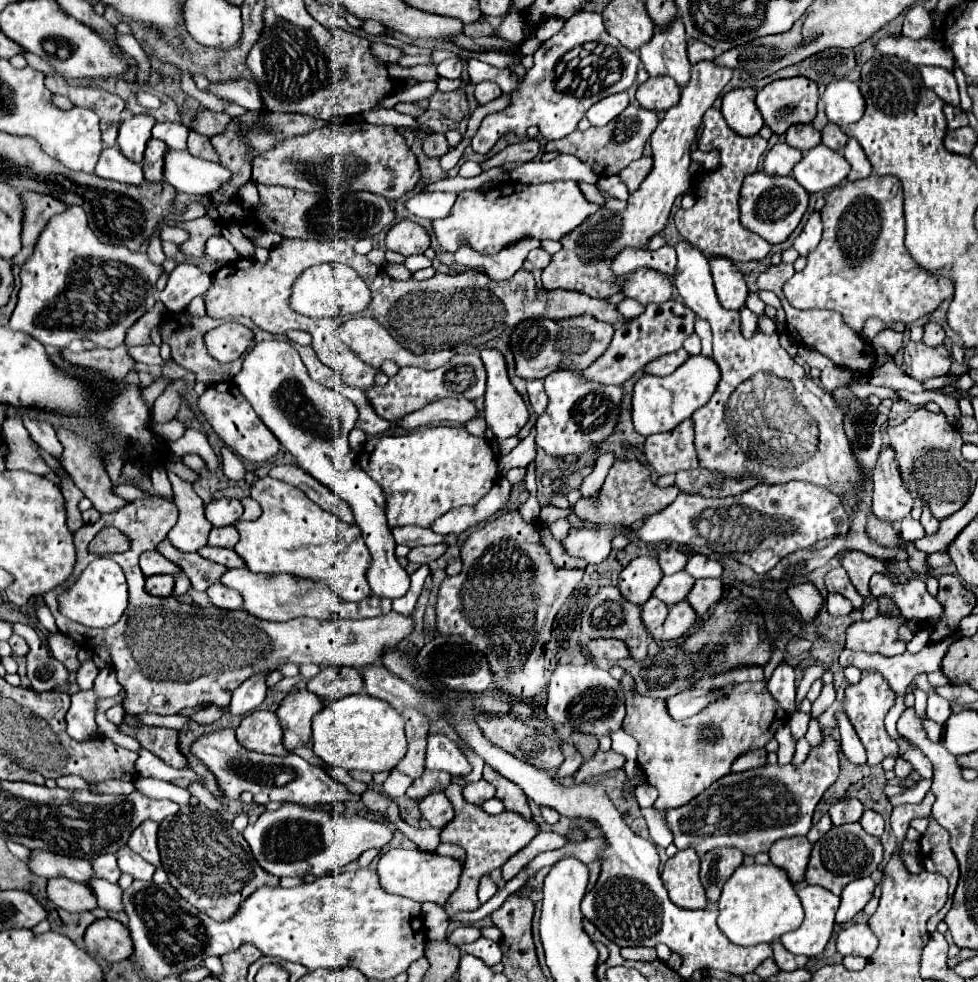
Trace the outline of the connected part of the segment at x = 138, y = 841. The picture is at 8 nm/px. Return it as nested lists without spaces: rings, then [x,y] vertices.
[[[147,820],[145,824],[141,824],[139,828],[133,830],[133,836],[129,838],[127,848],[133,850],[135,854],[139,854],[141,858],[145,858],[147,862],[159,866],[159,850],[157,850],[157,822]]]

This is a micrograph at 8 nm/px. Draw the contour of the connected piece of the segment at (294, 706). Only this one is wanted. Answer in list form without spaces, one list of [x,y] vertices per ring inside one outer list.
[[[291,692],[277,708],[277,718],[283,722],[283,744],[289,752],[311,742],[311,718],[323,708],[321,700],[311,692]]]

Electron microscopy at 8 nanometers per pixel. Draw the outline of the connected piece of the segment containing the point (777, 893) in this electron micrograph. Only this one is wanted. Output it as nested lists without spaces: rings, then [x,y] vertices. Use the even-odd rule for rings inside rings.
[[[773,864],[739,866],[723,886],[719,898],[719,928],[739,946],[755,946],[761,942],[775,942],[785,932],[793,932],[803,922],[803,906],[795,894],[787,874]]]

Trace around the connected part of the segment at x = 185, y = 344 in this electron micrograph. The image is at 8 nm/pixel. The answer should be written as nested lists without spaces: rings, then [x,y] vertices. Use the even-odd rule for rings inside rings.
[[[179,312],[179,314],[173,314],[171,316],[171,322],[165,326],[165,318],[163,318],[163,342],[167,342],[171,346],[171,356],[175,362],[179,362],[181,366],[185,366],[187,370],[195,372],[197,376],[197,382],[205,382],[205,384],[213,384],[213,382],[221,382],[225,380],[225,374],[231,374],[235,376],[239,370],[241,370],[241,362],[243,362],[245,354],[240,358],[237,358],[235,362],[229,362],[229,364],[221,364],[219,360],[215,360],[209,352],[207,352],[207,346],[205,346],[205,340],[203,336],[213,330],[215,326],[221,326],[224,320],[215,320],[215,318],[193,318],[189,316],[187,312]],[[171,326],[179,326],[173,334],[171,334]]]

